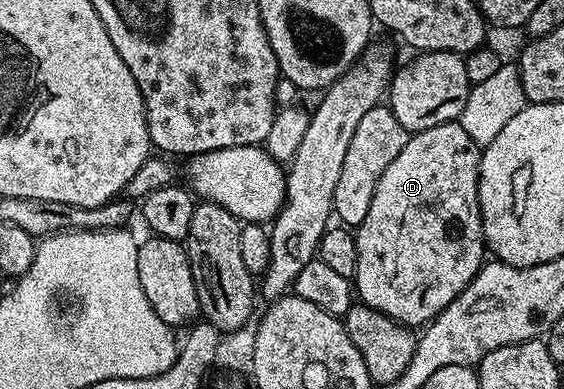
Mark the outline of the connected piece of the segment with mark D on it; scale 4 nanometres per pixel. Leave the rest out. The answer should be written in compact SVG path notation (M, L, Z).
M456 121L442 123L438 127L430 127L426 131L413 133L409 136L406 147L402 147L398 159L394 159L394 163L390 163L390 167L386 167L386 171L382 171L382 179L378 179L378 187L374 187L374 199L370 199L370 211L366 211L366 219L362 219L362 223L354 233L357 245L354 293L363 304L369 305L371 309L386 315L392 321L397 321L399 325L423 327L429 321L433 321L474 280L476 272L486 261L484 224L478 203L481 152L481 146L476 145L474 139L470 139L470 135L466 135L466 131Z

